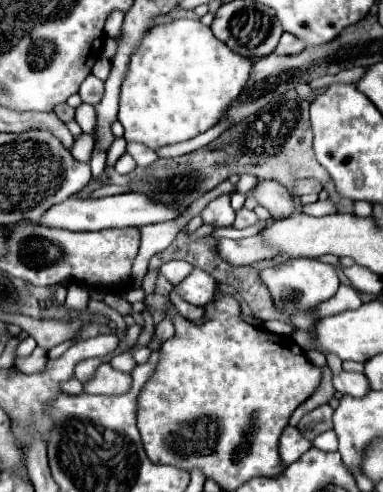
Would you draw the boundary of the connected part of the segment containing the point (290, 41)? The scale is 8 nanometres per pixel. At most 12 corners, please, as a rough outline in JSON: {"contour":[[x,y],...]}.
{"contour":[[284,33],[274,55],[298,55],[302,41]]}

